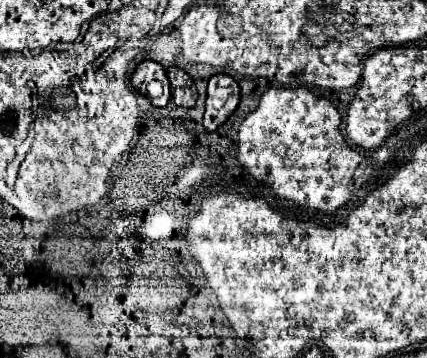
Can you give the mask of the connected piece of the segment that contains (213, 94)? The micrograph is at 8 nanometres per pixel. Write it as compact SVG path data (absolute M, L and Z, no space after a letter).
M216 74L208 80L204 126L212 132L228 120L240 102L240 86L232 76Z

